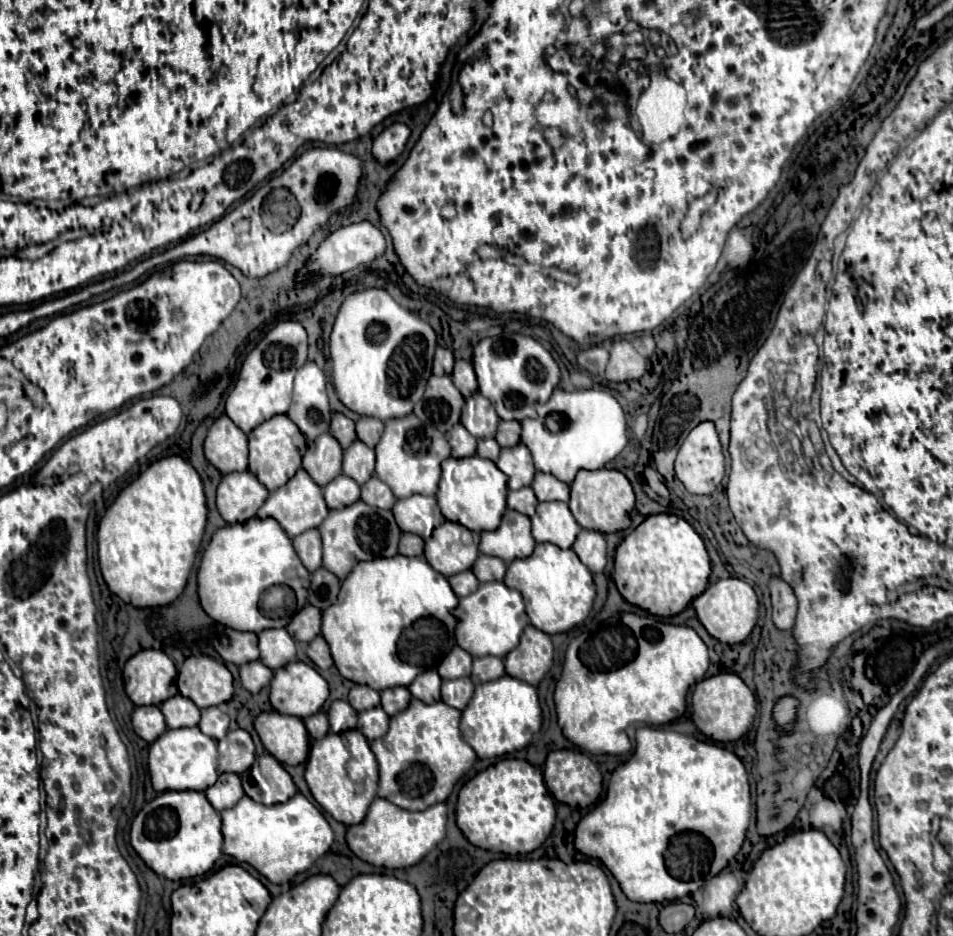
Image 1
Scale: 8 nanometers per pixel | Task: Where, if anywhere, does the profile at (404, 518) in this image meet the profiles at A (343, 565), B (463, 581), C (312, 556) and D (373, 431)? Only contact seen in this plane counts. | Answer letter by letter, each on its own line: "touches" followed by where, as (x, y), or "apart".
A: touches (395, 521)
B: apart
C: apart
D: apart

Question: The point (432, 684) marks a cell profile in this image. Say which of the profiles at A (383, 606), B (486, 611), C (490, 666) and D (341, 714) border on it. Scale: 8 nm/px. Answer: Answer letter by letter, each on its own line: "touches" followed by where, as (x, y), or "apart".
A: touches (419, 673)
B: apart
C: apart
D: apart

